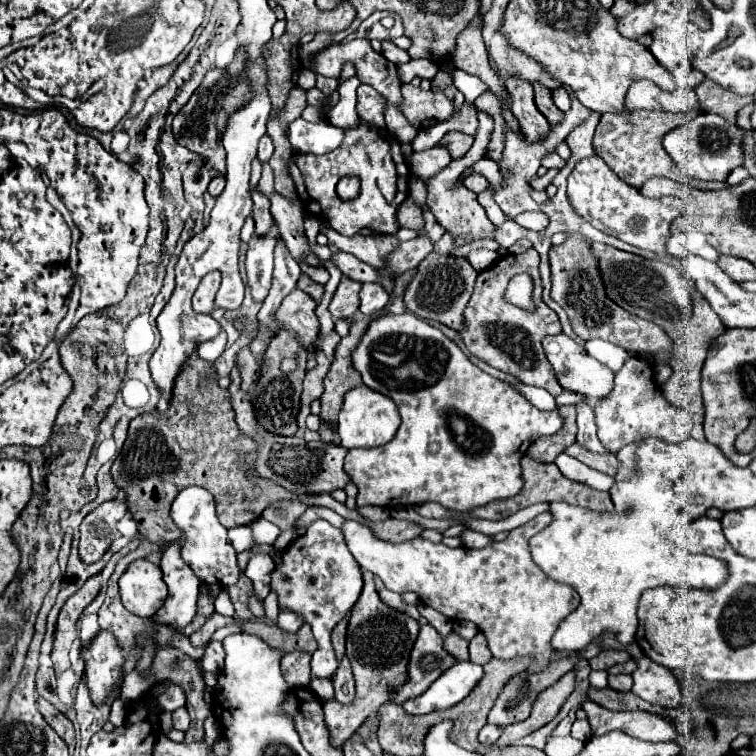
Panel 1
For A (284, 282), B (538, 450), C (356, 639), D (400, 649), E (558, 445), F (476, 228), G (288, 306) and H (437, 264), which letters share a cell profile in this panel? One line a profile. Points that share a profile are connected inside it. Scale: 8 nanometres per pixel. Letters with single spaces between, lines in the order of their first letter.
A
B E
C D
F
G
H

